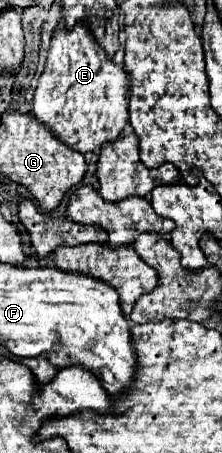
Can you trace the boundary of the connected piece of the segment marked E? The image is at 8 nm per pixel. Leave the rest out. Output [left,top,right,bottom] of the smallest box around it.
[32,23,130,153]

